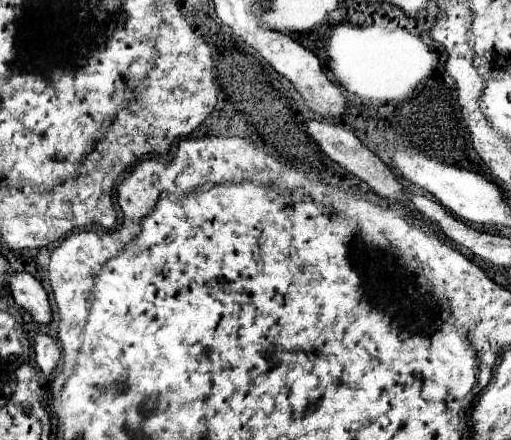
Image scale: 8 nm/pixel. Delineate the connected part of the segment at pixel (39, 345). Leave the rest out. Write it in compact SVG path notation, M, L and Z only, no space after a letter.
M39 332L35 336L35 362L39 366L39 370L49 376L57 364L59 364L59 358L61 358L61 350L57 348L55 340L51 336L47 336L45 332Z

